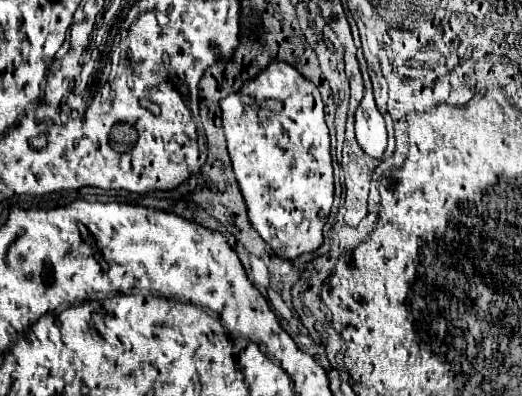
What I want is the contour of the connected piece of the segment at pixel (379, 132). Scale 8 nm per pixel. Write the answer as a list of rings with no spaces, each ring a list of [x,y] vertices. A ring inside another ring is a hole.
[[[362,72],[362,76],[364,76],[366,92],[364,92],[364,100],[356,110],[356,140],[368,156],[380,160],[386,150],[386,126],[382,114],[374,104],[368,72]]]

